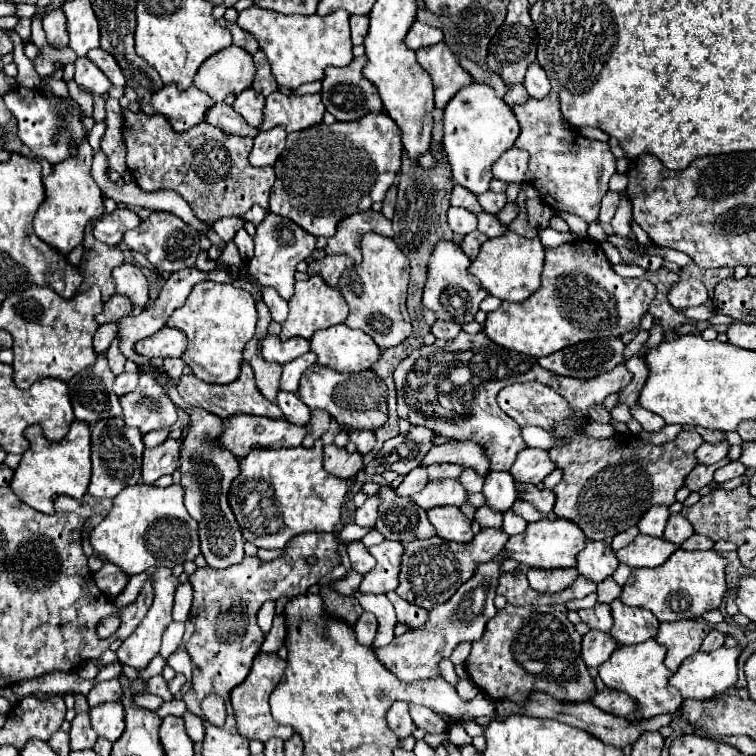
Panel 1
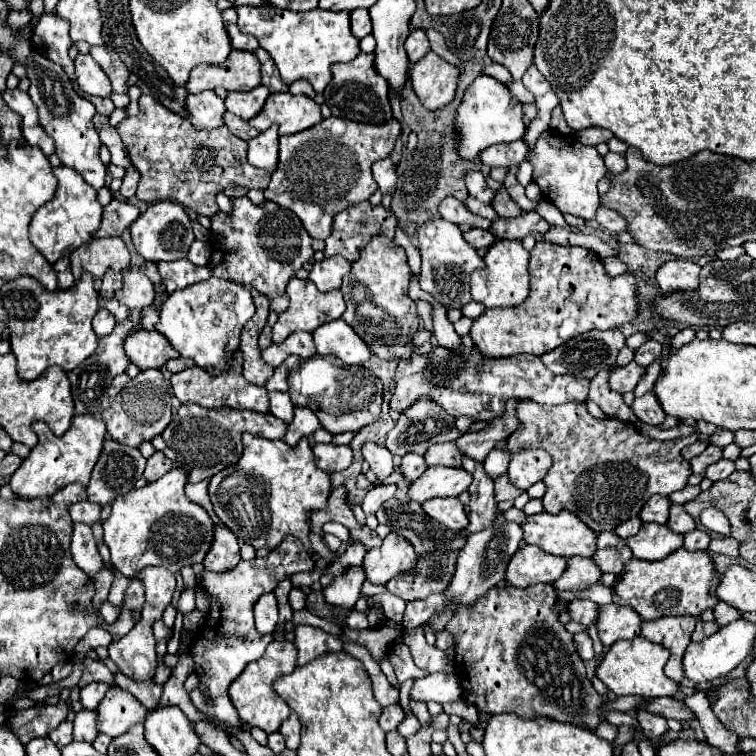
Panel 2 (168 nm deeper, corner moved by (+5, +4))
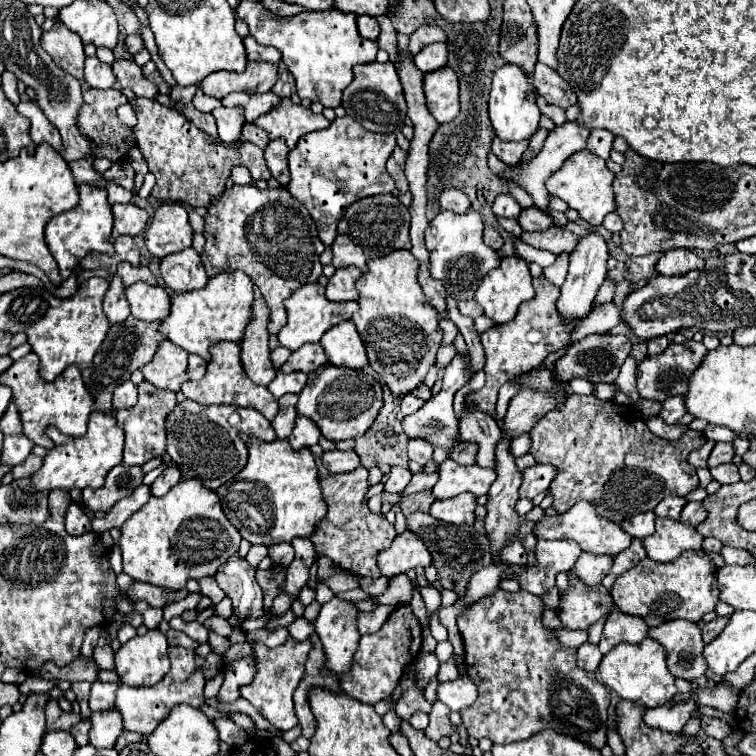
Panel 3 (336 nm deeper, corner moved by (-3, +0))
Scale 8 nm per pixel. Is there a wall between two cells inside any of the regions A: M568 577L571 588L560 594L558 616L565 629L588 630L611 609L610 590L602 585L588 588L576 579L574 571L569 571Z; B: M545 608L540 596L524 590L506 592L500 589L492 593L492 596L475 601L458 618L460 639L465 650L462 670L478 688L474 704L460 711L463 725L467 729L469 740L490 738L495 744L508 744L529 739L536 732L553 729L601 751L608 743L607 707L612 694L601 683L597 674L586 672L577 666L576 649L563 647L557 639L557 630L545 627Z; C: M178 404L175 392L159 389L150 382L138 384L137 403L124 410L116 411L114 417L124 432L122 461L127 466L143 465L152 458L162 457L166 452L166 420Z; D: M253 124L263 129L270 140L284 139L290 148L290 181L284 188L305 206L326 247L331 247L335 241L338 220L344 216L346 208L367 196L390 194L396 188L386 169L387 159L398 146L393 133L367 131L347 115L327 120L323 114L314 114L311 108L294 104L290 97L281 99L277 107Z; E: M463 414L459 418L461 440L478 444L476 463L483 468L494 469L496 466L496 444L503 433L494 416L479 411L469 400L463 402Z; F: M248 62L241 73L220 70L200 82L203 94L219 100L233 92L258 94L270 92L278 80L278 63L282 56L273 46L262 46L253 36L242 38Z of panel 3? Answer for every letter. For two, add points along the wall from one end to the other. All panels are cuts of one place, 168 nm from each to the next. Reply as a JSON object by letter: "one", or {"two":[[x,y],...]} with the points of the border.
{"A":"one","B":"one","C":"one","D":{"two":[[331,121],[328,126],[322,129],[316,129],[304,134],[290,149]]},"E":"one","F":{"two":[[248,61],[264,60],[277,65]]}}

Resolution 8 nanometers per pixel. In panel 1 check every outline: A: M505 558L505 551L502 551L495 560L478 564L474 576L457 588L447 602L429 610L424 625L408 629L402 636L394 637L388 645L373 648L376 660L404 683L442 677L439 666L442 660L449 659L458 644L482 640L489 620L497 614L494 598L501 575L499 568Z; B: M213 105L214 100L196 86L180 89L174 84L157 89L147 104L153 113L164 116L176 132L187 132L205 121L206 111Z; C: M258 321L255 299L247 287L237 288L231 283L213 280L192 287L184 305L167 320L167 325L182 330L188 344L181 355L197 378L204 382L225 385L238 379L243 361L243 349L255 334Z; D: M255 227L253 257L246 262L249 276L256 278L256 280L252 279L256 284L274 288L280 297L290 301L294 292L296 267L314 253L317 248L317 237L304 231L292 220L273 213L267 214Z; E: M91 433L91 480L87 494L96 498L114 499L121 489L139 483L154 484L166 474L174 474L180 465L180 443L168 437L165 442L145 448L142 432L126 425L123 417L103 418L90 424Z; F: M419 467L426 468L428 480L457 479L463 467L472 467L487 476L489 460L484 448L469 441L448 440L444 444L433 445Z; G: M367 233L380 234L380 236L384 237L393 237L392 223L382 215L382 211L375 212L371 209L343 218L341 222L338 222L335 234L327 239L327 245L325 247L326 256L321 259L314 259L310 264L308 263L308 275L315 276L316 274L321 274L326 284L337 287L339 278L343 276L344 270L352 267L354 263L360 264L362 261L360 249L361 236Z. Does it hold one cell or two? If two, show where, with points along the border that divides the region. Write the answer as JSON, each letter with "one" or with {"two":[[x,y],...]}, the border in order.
{"A":"one","B":"one","C":"one","D":"one","E":{"two":[[145,448],[142,452],[140,470],[143,482]]},"F":{"two":[[425,467],[434,462],[456,463],[462,467]]},"G":{"two":[[326,255],[328,253],[346,253],[354,262]]}}

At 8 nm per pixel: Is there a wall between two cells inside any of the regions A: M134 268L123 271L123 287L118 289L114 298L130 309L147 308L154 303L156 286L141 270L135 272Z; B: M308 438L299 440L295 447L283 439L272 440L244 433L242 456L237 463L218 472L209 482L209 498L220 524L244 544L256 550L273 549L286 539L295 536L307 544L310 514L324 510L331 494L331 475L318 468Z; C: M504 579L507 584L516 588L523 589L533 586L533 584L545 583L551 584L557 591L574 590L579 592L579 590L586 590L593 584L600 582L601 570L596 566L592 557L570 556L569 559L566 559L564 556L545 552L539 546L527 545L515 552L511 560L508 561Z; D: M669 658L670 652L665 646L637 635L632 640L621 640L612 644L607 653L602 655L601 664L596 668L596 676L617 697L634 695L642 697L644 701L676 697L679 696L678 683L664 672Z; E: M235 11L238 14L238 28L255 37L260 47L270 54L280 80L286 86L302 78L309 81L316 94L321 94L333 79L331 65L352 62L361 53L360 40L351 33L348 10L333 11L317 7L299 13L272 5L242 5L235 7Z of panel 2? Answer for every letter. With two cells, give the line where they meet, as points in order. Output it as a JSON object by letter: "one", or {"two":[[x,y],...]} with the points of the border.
{"A":"one","B":"one","C":{"two":[[567,559],[562,573],[552,585]]},"D":"one","E":"one"}

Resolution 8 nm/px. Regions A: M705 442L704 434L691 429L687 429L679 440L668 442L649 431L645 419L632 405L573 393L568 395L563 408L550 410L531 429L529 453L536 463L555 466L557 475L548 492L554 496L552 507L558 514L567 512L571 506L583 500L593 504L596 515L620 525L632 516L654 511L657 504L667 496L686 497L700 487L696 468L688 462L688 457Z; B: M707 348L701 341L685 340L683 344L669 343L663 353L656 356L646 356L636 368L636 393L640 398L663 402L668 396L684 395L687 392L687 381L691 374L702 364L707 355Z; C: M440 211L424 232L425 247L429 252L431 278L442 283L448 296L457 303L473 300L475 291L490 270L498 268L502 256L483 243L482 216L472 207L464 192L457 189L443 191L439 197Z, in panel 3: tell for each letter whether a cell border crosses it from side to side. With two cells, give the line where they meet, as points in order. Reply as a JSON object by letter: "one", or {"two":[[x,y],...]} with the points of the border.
{"A":"one","B":"one","C":{"two":[[472,207],[463,213],[440,209]]}}

